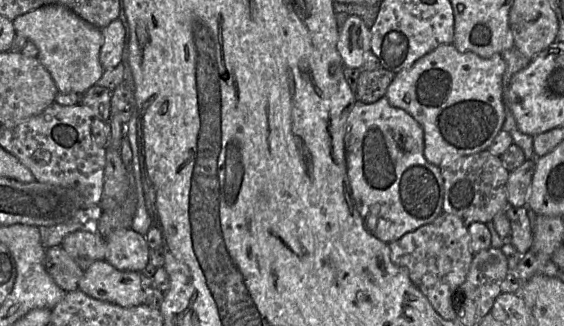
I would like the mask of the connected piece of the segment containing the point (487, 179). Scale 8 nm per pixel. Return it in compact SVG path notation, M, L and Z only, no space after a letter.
M488 150L461 157L441 167L444 183L443 210L457 216L466 226L471 223L488 223L495 215L510 206L507 201L507 180L509 171L504 167L500 157Z

